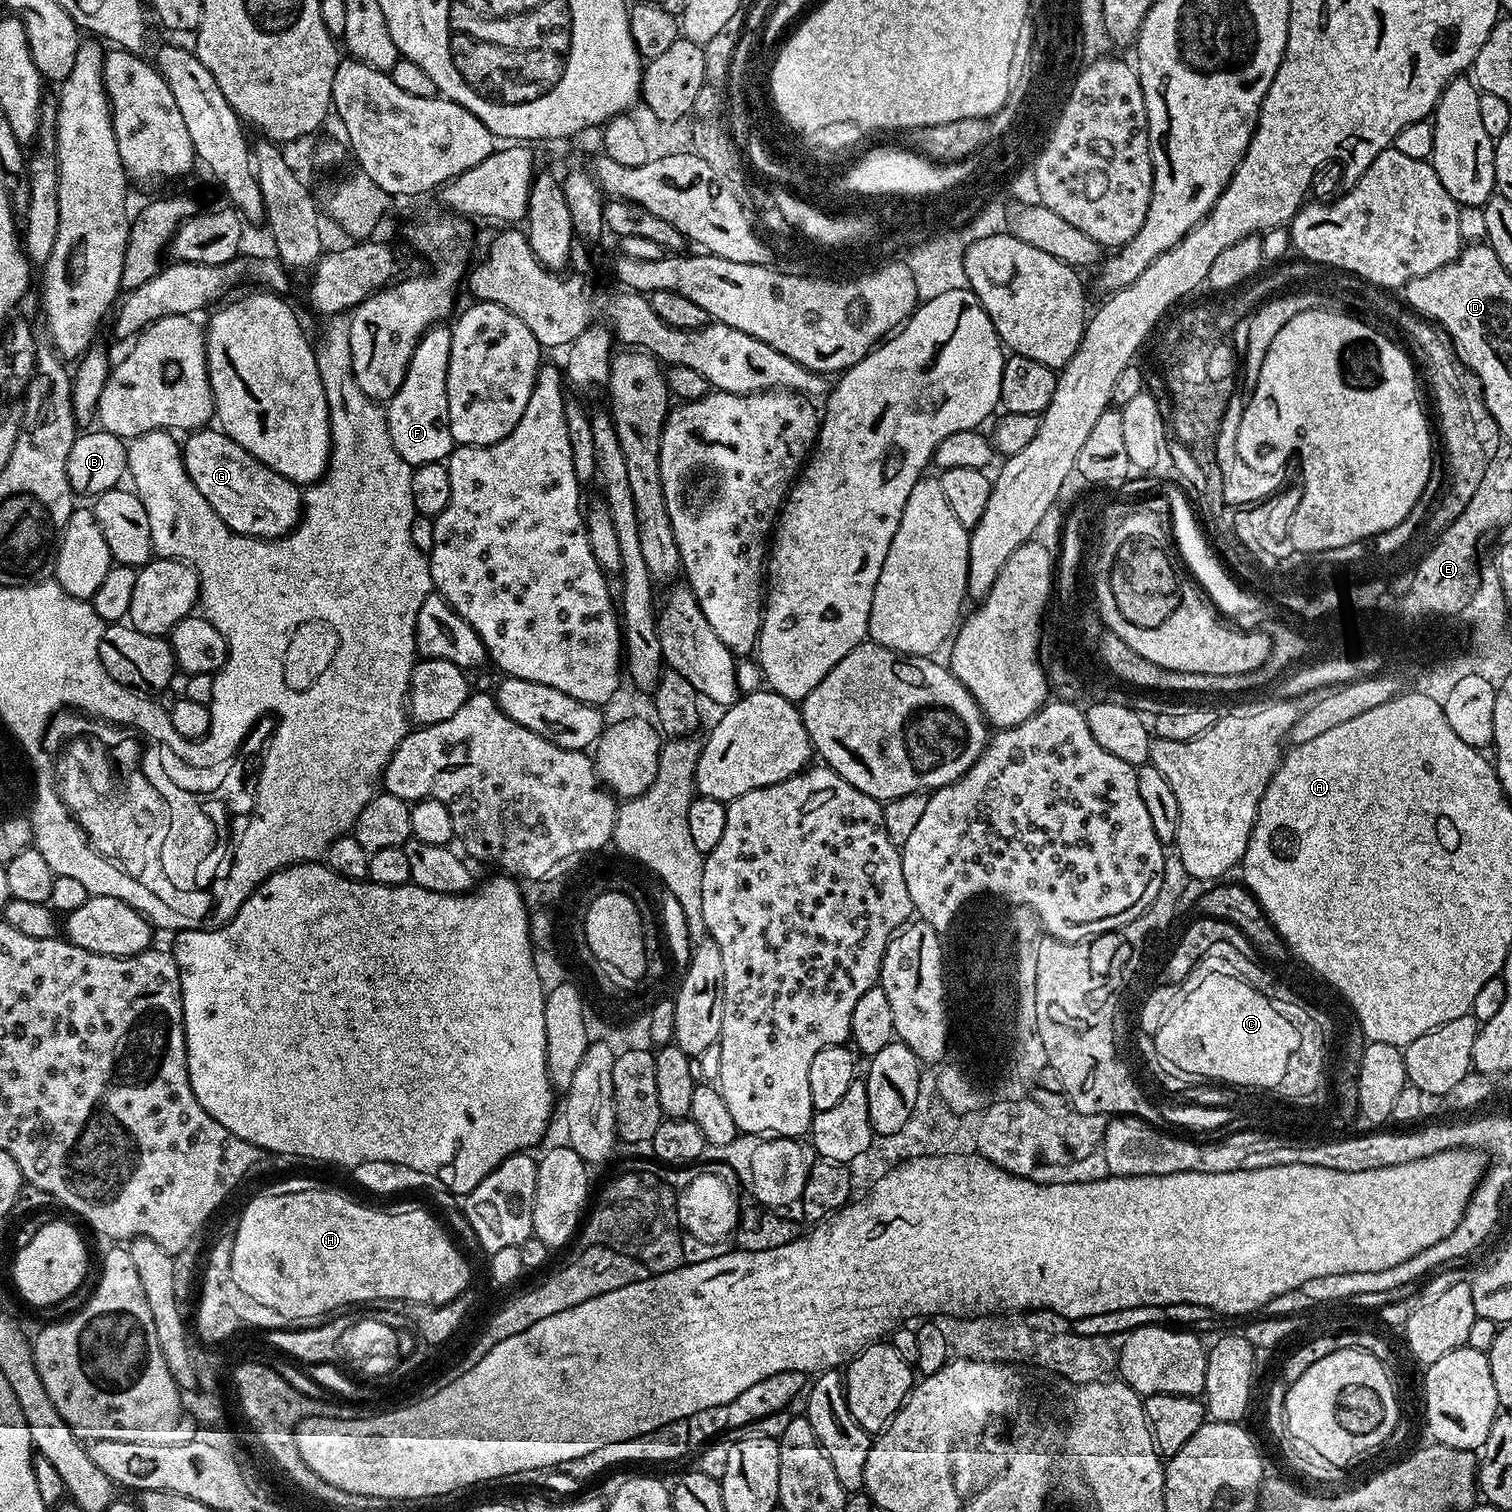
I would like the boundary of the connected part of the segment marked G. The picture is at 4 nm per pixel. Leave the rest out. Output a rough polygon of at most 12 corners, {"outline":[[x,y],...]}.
{"outline":[[222,430],[182,444],[186,474],[232,532],[278,540],[301,485]]}

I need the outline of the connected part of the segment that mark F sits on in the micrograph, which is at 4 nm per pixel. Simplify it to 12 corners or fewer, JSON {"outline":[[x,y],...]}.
{"outline":[[452,329],[414,346],[386,404],[394,450],[410,465],[453,450],[446,374]]}

